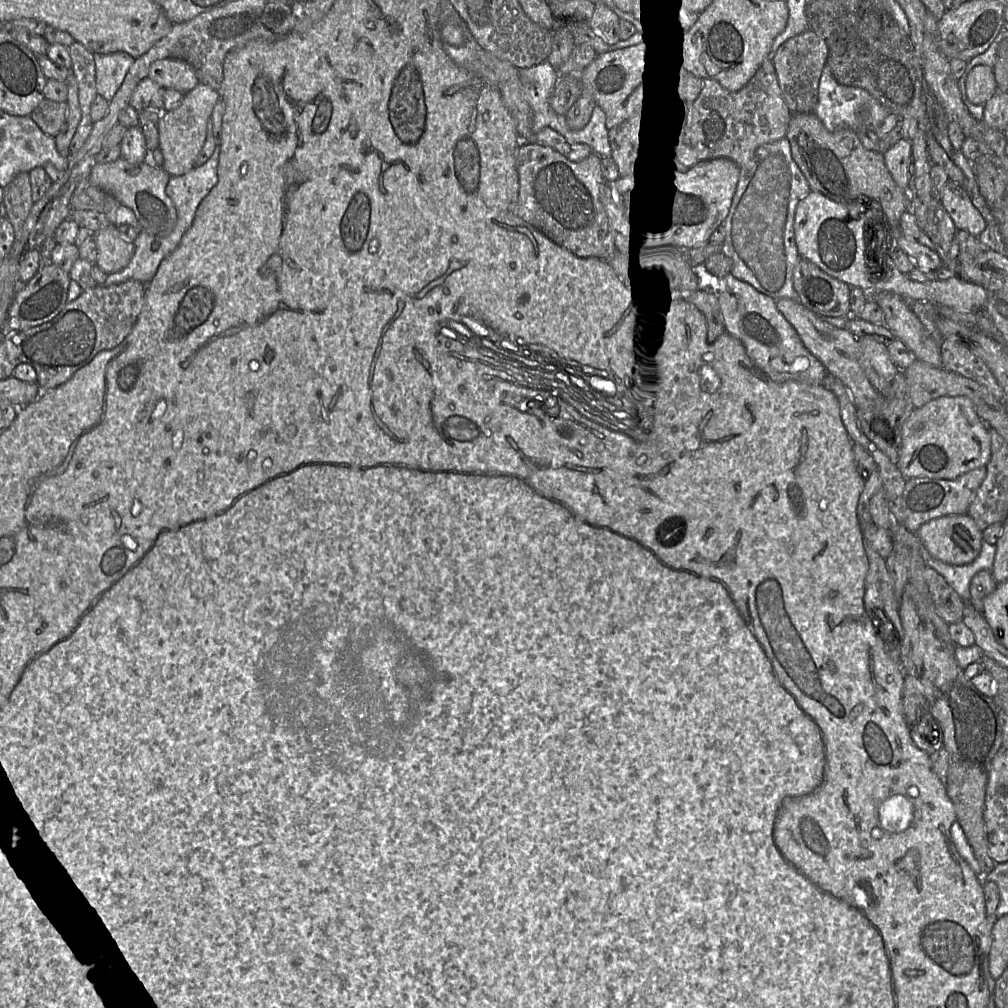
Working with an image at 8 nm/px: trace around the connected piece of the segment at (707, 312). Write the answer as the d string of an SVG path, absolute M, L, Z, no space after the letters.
M698 289L689 293L684 298L699 309L705 316L708 325L707 339L709 342L714 341L726 331L716 294Z

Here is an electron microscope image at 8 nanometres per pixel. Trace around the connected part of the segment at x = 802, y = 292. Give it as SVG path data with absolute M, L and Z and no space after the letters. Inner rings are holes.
M800 258L793 271L793 285L799 295L799 301L819 316L851 316L851 287L845 282L828 275L811 261Z

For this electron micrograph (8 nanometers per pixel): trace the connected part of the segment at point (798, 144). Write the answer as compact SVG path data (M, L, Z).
M814 112L792 114L786 137L791 145L792 157L807 179L812 191L820 192L829 199L844 204L855 200L865 202L865 206L870 206L870 201L880 204L884 217L888 218L894 229L890 253L898 250L900 220L902 214L910 208L910 194L895 183L886 166L884 154L881 151L867 150L861 143L859 133L852 129L840 128L829 131Z

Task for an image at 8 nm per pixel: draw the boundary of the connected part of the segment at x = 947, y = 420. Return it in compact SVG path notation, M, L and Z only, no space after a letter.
M942 396L922 407L914 408L902 426L899 461L901 474L906 478L929 477L955 479L981 467L986 467L991 458L989 427L981 420L974 403L967 396Z

